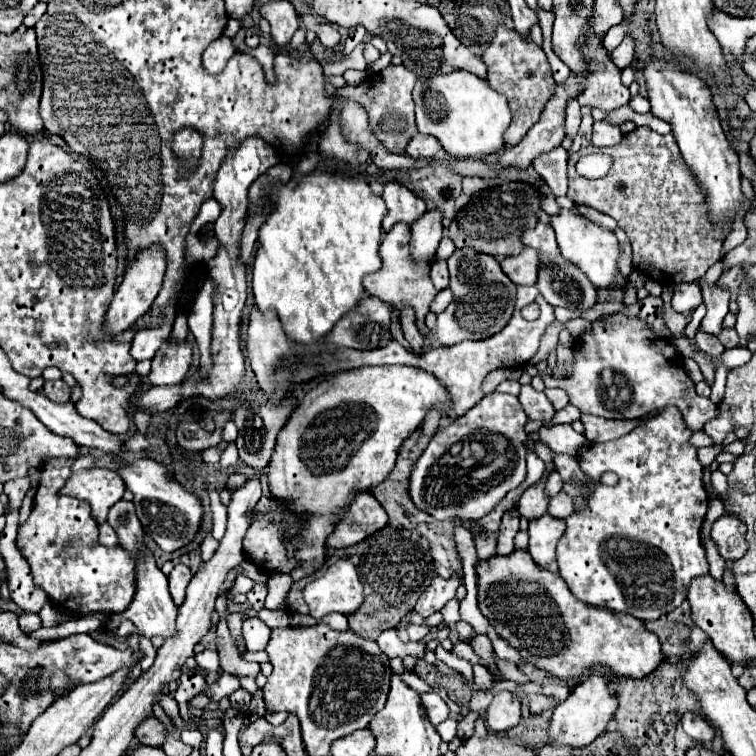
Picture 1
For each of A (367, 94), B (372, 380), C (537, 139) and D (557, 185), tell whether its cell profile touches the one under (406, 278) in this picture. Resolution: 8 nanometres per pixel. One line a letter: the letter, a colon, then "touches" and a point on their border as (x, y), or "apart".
A: apart
B: apart
C: apart
D: apart

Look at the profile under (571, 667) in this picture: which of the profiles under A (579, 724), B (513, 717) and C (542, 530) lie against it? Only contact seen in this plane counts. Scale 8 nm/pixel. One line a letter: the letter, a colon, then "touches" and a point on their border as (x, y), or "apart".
A: touches (592, 669)
B: apart
C: touches (539, 564)

